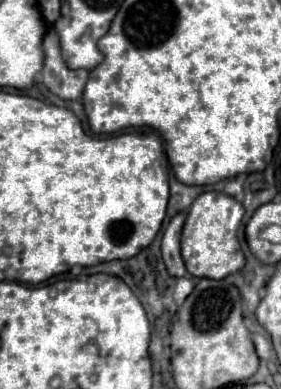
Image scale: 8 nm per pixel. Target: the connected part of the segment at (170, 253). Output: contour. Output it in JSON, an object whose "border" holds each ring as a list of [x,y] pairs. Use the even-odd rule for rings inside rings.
{"border":[[[186,213],[174,215],[164,231],[164,237],[162,237],[162,259],[164,259],[166,271],[172,277],[186,277],[188,275],[184,259],[180,255],[180,229],[184,227],[184,217],[186,217]]]}

